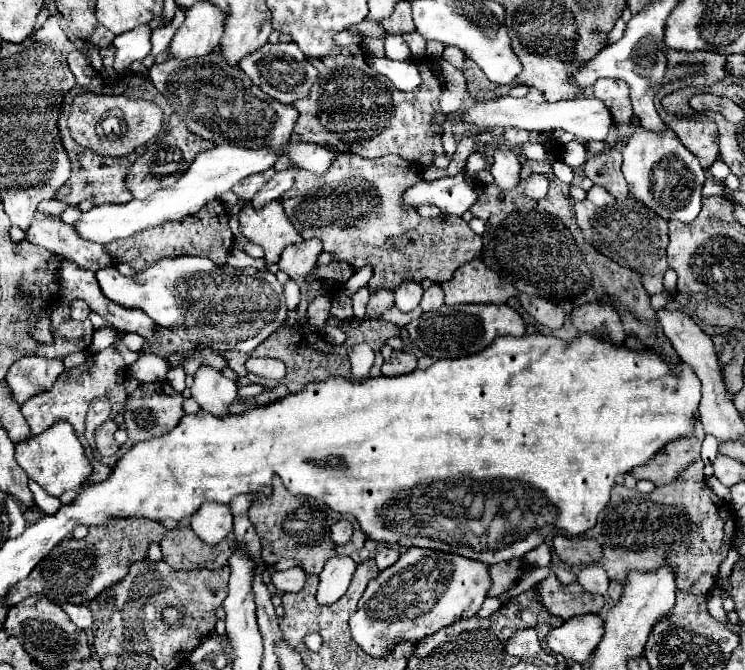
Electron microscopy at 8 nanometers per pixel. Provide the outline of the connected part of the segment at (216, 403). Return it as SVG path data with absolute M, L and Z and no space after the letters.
M203 365L195 373L191 395L203 411L223 417L229 413L229 405L237 397L237 385L231 379L227 379L221 371Z

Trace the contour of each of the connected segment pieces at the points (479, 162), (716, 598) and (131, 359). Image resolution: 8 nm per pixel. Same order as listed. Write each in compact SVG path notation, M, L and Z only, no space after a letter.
M471 153L471 157L467 159L467 167L465 167L465 171L467 171L467 175L469 177L473 177L475 173L479 173L479 171L483 171L485 169L485 161L483 161L483 157L481 157L481 153Z
M717 583L717 585L709 591L707 609L709 609L709 613L713 615L713 619L717 619L717 621L721 621L723 625L727 625L729 619L727 619L727 613L723 611L723 607L721 607L721 601L723 601L723 595L721 595L721 591L719 591L719 583Z
M120 339L117 340L112 346L123 357L127 366L130 366L135 363L140 357L140 353L130 351Z

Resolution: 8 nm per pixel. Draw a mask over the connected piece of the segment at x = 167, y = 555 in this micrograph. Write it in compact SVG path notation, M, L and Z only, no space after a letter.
M185 519L177 529L169 529L159 545L163 561L167 561L173 569L221 569L227 565L235 547L231 539L223 539L215 546L203 543L193 533L189 519Z

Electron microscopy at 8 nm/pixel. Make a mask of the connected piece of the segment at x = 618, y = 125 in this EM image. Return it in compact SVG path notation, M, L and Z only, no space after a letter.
M599 79L591 87L593 95L599 99L605 99L605 105L611 109L615 117L615 131L625 133L631 129L629 121L633 115L631 99L629 99L629 85L615 81L615 79Z

